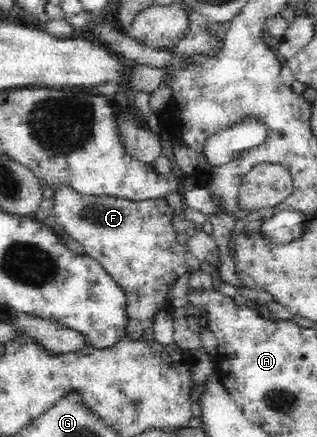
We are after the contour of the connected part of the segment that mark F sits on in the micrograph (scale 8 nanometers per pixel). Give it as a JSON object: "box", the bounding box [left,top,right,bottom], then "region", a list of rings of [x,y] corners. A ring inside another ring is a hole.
{"box":[52,182,190,338],"region":[[[72,182],[58,184],[53,188],[52,218],[84,248],[85,255],[98,259],[104,270],[124,289],[128,303],[128,328],[130,338],[142,338],[148,328],[154,324],[154,315],[161,308],[168,307],[168,294],[180,276],[190,271],[186,262],[186,250],[178,243],[173,221],[177,219],[174,211],[164,198],[134,202],[127,198],[112,195],[82,194],[73,188]]]}

